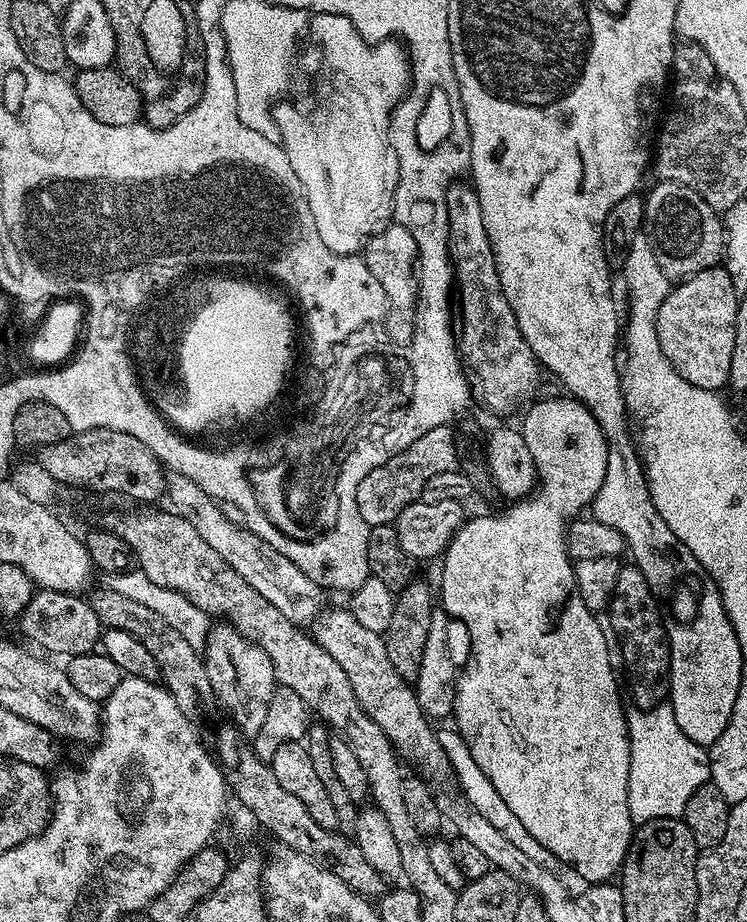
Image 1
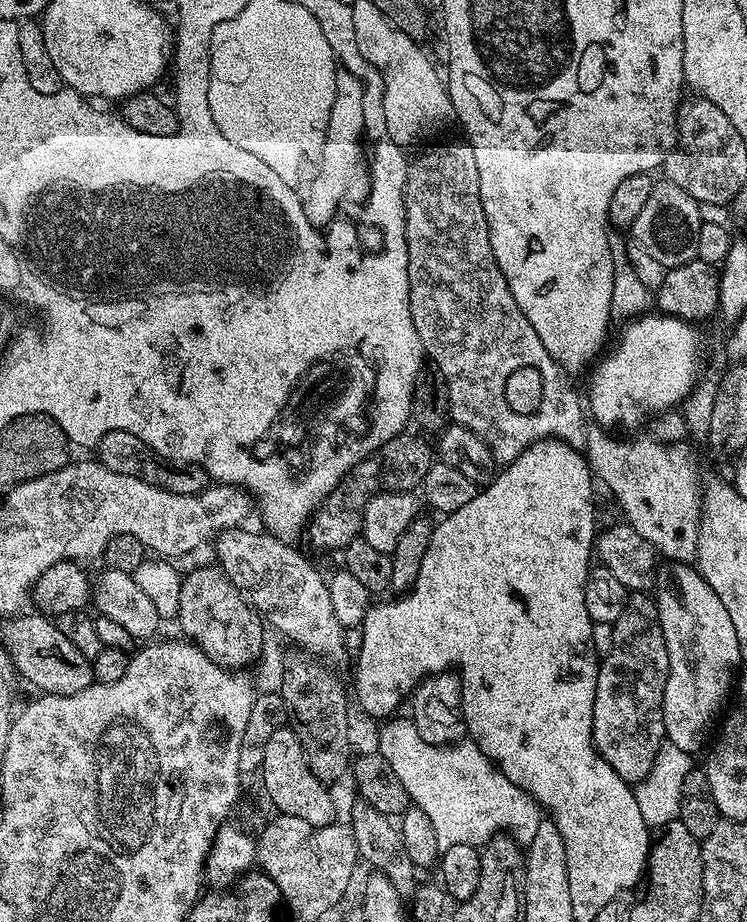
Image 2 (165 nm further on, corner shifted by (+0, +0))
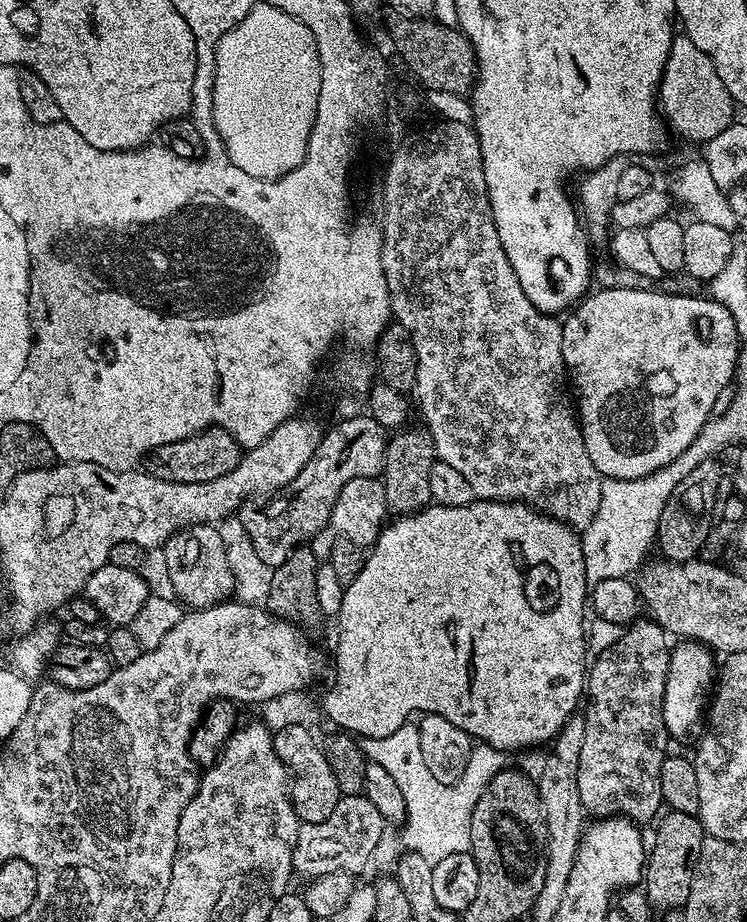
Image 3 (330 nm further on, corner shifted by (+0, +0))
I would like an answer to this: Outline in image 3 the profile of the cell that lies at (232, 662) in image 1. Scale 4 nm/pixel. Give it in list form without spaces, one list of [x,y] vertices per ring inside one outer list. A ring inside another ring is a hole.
[[[191,524],[189,528],[175,532],[162,546],[171,591],[183,605],[191,609],[211,608],[225,603],[233,595],[233,574],[228,563],[230,549],[224,545],[220,530],[211,524]]]

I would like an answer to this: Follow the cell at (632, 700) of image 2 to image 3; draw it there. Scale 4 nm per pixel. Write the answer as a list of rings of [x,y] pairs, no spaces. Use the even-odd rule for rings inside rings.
[[[651,618],[637,619],[621,632],[593,664],[591,661],[586,672],[586,703],[582,708],[586,735],[582,758],[578,758],[578,794],[589,817],[623,816],[645,826],[661,815],[664,804],[662,762],[670,737],[662,718],[662,702],[670,636]]]

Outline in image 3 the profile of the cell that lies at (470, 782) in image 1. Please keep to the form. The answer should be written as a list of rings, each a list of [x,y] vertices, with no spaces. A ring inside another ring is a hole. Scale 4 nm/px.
[[[406,722],[402,726],[398,726],[398,730],[394,730],[394,734],[386,734],[386,738],[359,737],[358,743],[365,757],[371,763],[385,768],[390,774],[390,778],[394,778],[398,790],[402,790],[402,802],[404,803],[402,831],[404,831],[405,844],[403,847],[407,851],[422,854],[422,858],[426,858],[426,862],[434,865],[442,862],[442,858],[447,858],[449,854],[462,854],[471,849],[470,818],[472,811],[482,790],[505,767],[505,753],[491,748],[489,744],[477,743],[466,762],[466,770],[462,770],[462,774],[451,782],[445,782],[437,773],[430,770],[430,766],[426,766],[426,762],[422,758],[422,750],[418,746],[415,727],[411,723]]]

